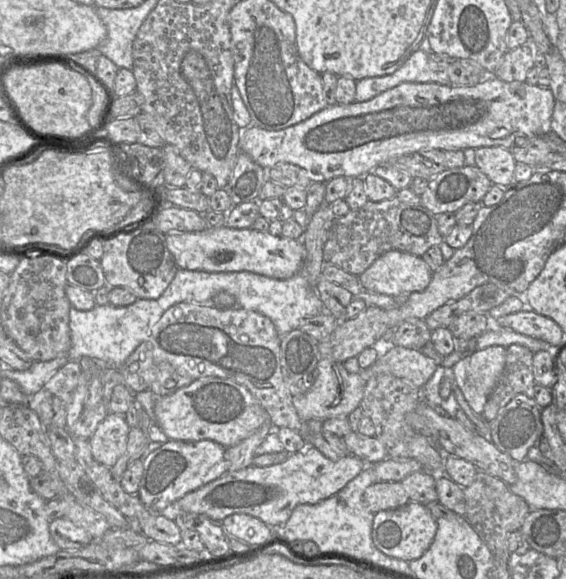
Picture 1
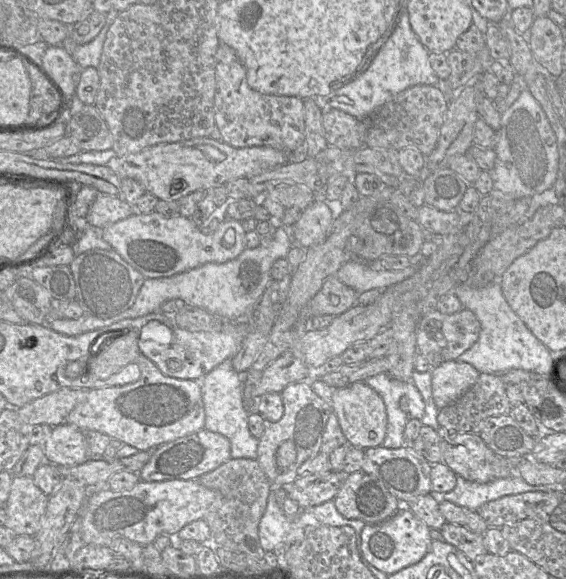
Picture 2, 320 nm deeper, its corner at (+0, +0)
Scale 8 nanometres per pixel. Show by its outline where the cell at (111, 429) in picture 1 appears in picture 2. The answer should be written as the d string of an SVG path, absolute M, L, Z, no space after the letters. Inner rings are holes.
M72 424L54 426L42 447L46 461L56 466L77 466L90 457L82 430Z

